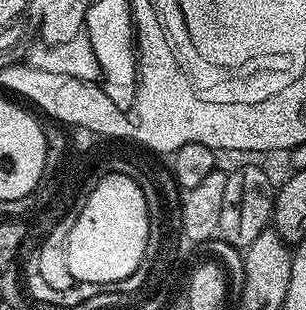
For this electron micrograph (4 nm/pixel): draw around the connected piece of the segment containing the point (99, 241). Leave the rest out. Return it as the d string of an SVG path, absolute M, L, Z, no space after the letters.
M108 174L92 188L80 214L66 234L66 264L78 284L124 280L144 260L148 244L149 212L140 184L122 174Z

